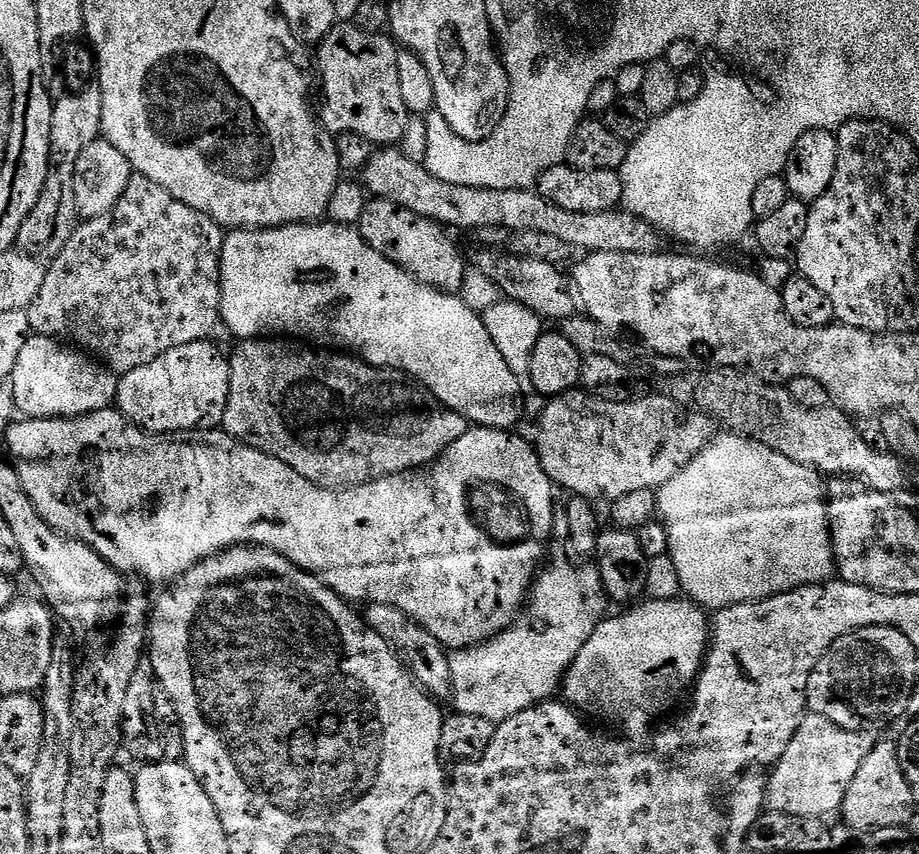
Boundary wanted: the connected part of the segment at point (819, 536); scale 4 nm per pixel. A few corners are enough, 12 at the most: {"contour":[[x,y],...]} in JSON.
{"contour":[[720,434],[658,492],[655,595],[833,575],[821,473]]}

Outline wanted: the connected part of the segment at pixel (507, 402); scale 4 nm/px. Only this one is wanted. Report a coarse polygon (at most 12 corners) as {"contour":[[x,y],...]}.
{"contour":[[335,222],[220,252],[240,342],[295,338],[515,429],[481,313]]}

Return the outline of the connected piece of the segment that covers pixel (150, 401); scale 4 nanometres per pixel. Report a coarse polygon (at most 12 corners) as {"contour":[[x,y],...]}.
{"contour":[[211,339],[119,377],[115,407],[149,434],[216,430],[229,357]]}

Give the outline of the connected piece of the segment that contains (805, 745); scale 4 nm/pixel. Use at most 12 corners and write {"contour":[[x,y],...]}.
{"contour":[[805,713],[771,811],[824,818],[878,740]]}

